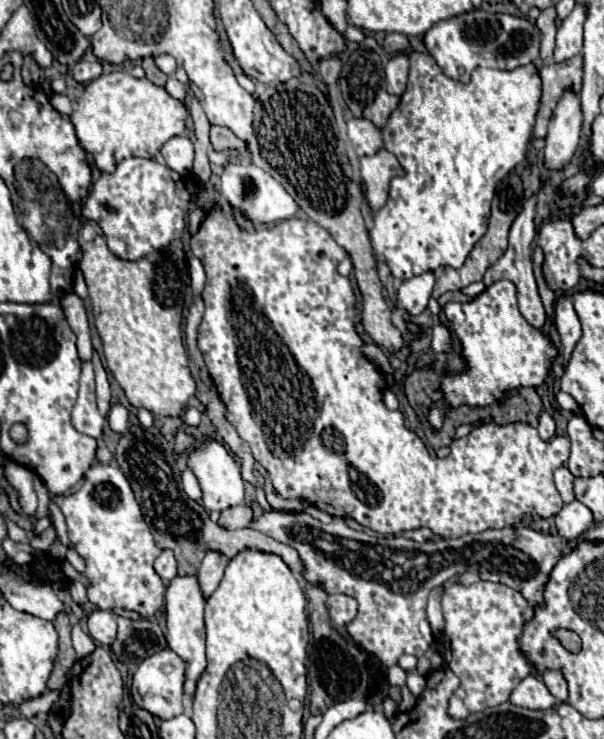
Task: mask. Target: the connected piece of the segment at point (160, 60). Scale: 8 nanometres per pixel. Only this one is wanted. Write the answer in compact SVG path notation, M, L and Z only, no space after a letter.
M157 56L155 58L155 64L157 64L157 68L161 70L161 72L165 72L167 76L173 76L175 74L175 62L171 62L171 56Z

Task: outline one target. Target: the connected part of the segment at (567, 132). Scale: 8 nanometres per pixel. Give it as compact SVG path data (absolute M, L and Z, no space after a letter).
M565 88L553 110L549 134L545 138L545 166L551 170L563 168L579 146L583 130L581 100L573 88Z

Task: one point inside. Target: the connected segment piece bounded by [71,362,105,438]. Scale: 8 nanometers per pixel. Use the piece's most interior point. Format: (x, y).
(86, 418)

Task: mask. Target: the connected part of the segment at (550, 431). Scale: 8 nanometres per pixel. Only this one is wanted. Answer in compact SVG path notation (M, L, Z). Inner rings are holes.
M543 412L541 414L541 418L539 418L539 436L543 438L543 440L551 440L553 436L555 436L555 422L553 422L553 418L547 414L547 412Z

